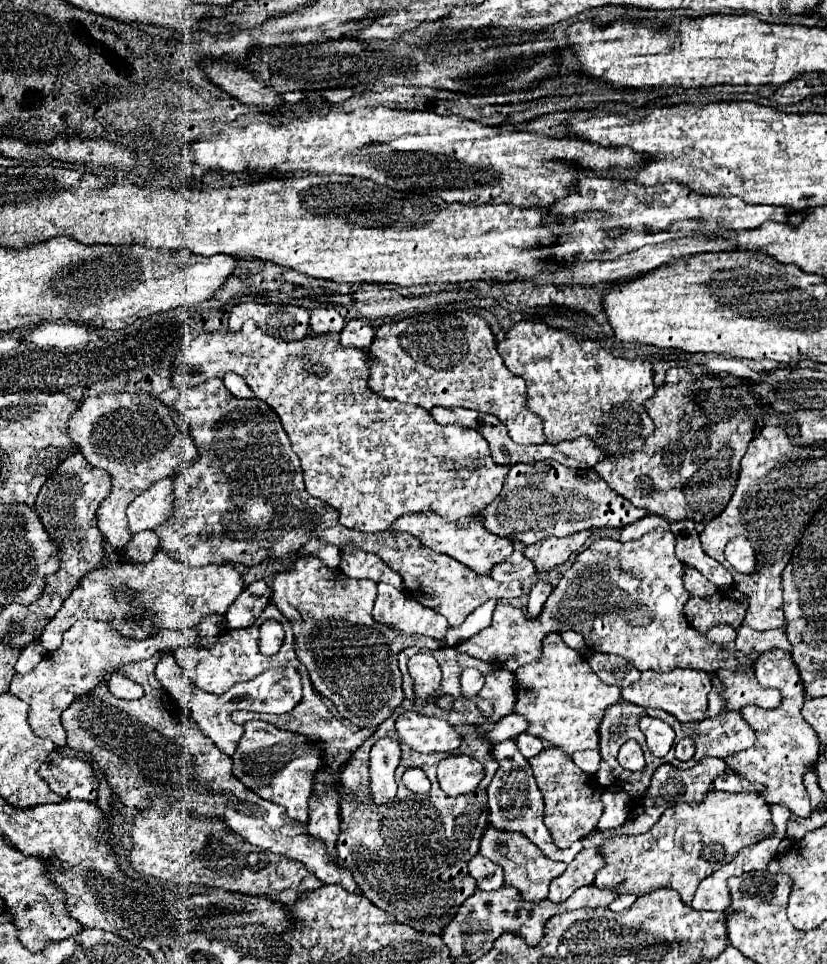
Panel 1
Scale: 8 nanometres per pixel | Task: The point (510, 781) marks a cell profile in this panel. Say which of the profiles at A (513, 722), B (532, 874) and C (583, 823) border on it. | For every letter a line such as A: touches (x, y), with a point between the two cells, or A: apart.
A: touches (503, 740)
B: touches (550, 857)
C: touches (543, 812)

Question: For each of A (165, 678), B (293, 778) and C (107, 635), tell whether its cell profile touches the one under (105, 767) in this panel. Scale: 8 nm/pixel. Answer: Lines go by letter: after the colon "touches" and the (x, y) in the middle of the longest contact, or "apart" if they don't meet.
A: touches (165, 689)
B: touches (263, 797)
C: touches (93, 688)

